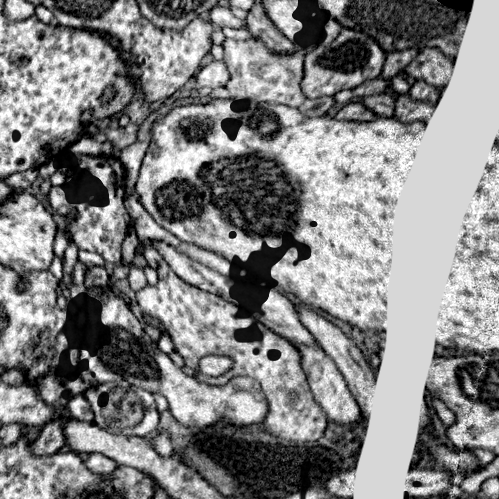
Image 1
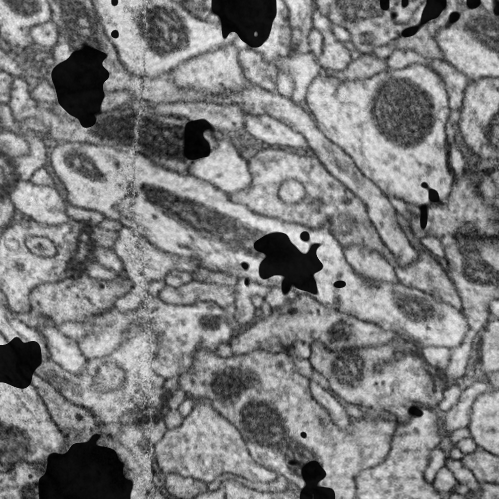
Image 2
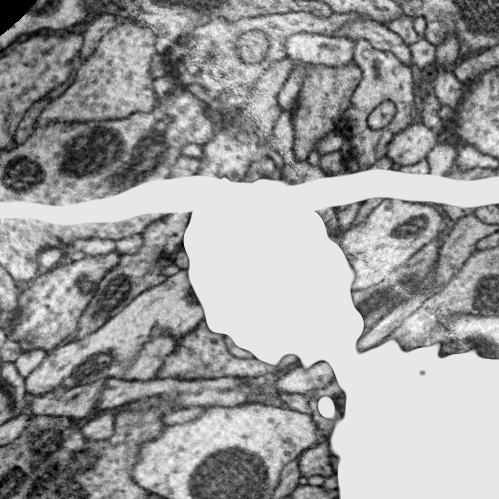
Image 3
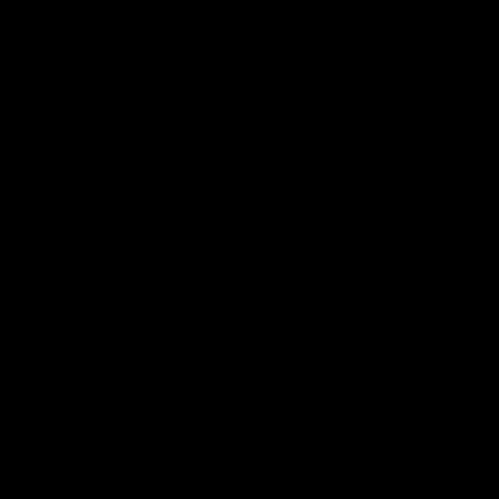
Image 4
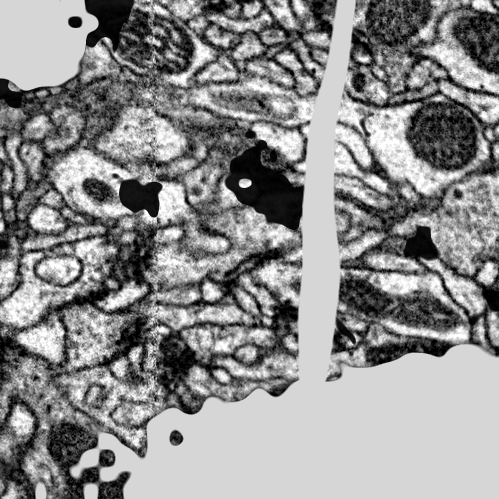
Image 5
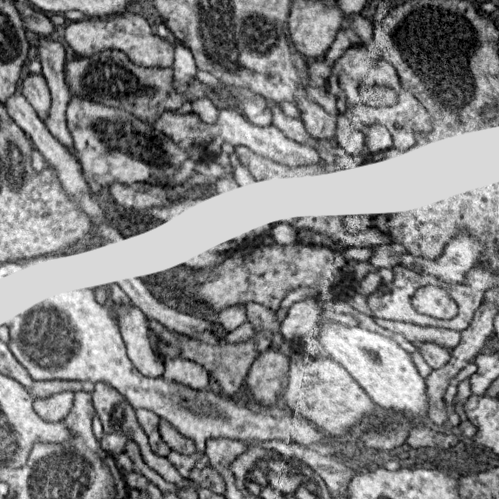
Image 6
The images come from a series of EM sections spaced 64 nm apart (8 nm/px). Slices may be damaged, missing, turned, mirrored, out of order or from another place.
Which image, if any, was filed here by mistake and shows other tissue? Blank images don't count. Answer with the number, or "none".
1

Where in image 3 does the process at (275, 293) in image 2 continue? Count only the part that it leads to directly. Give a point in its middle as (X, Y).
(182, 260)

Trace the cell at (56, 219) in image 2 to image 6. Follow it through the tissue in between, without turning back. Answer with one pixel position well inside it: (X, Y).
(436, 355)

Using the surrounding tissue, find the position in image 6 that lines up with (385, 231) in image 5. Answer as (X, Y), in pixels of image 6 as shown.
(124, 221)

